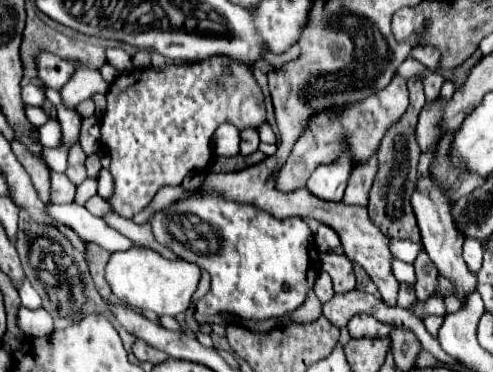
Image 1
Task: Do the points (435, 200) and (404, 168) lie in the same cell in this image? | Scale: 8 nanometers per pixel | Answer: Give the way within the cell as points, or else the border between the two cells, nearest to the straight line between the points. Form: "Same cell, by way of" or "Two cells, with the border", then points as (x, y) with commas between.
Two cells, with the border (420, 242), (421, 232), (413, 211), (411, 199), (413, 193), (415, 192), (415, 189), (417, 188), (416, 182), (418, 173), (418, 162), (422, 154)

